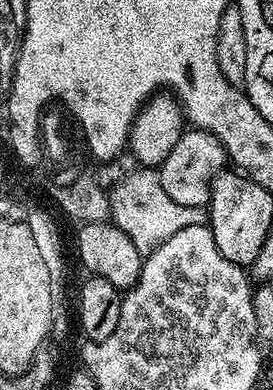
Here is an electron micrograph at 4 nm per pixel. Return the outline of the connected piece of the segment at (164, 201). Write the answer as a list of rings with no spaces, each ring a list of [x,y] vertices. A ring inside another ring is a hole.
[[[141,167],[138,171],[124,176],[108,193],[108,202],[112,215],[111,223],[116,223],[121,228],[123,235],[130,241],[141,254],[153,252],[166,238],[174,238],[178,230],[186,230],[186,226],[203,224],[206,220],[204,208],[194,206],[178,206],[174,198],[166,195],[162,190],[159,171],[151,167]]]

